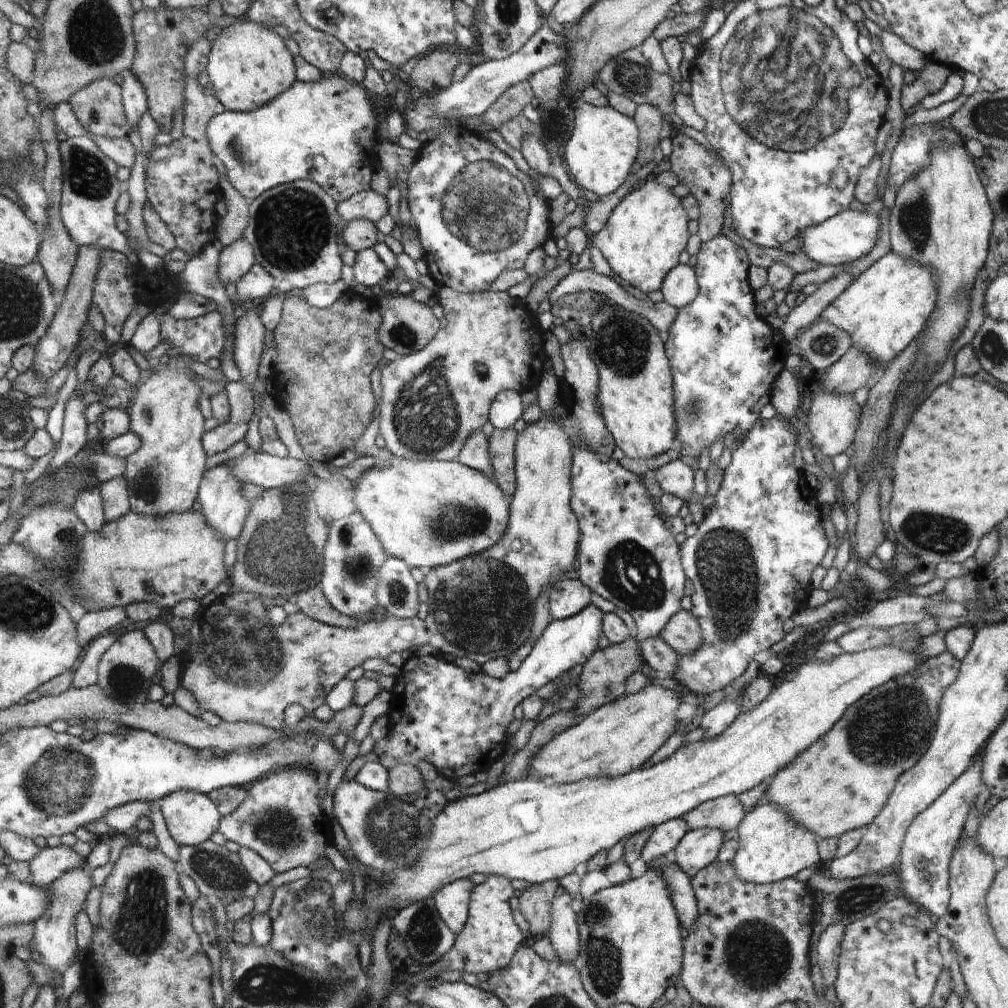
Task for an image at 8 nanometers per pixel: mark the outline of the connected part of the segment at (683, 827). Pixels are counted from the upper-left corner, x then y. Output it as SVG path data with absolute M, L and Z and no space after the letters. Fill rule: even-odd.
M683 817L656 826L642 850L641 859L648 863L654 858L669 856L688 833L688 822Z

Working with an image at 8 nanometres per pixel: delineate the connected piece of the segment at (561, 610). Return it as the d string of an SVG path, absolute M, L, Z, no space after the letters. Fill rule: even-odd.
M578 578L558 580L550 589L550 614L554 620L565 620L590 605L592 592Z

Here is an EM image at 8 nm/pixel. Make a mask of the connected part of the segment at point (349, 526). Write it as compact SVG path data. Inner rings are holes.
M352 512L340 520L332 520L329 541L324 549L324 578L321 580L321 592L340 614L353 617L372 613L372 608L378 605L376 572L388 558L373 528L362 518L360 512Z

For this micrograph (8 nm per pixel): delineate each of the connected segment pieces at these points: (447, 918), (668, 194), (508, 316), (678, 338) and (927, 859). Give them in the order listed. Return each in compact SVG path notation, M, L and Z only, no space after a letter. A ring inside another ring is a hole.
M468 878L459 879L434 894L438 915L454 936L460 934L468 920L469 899L474 886Z
M652 174L641 181L639 188L614 208L606 226L590 235L591 245L602 253L610 268L626 283L648 294L661 290L665 278L678 265L678 256L686 248L688 218L682 208L681 198L658 182Z
M446 286L437 287L436 292L444 313L442 330L422 351L388 361L381 372L379 434L386 444L385 450L407 460L453 461L461 454L466 440L482 430L488 420L488 408L498 392L512 390L523 395L537 388L543 374L550 369L544 350L548 333L539 324L536 312L521 298L512 298L508 291L468 294Z
M718 236L716 239L712 239L708 242L704 242L700 246L700 251L697 253L698 264L694 268L697 274L697 282L699 287L698 296L694 298L694 302L690 302L690 305L684 306L682 310L679 310L676 320L670 330L670 334L666 340L666 356L670 360L670 366L672 366L672 377L674 382L674 418L676 418L676 440L680 448L680 459L684 464L690 465L694 462L694 458L698 458L702 454L704 448L710 448L716 440L724 439L730 432L737 432L737 436L742 436L746 432L750 433L750 430L756 424L756 420L760 418L760 410L766 402L770 402L770 390L772 390L772 384L774 380L778 378L778 374L782 372L784 368L784 358L788 354L788 344L784 342L784 336L780 332L776 332L770 324L766 324L758 314L756 314L756 306L754 306L754 294L750 290L750 284L748 284L748 258L743 247L736 246L730 238L727 236Z
M982 763L974 764L974 768L966 771L931 807L926 808L910 824L906 832L900 860L895 873L902 880L903 897L930 912L938 918L946 915L948 900L952 899L952 890L948 890L948 862L952 850L956 848L956 840L960 838L964 820L972 810L972 804L982 788Z

